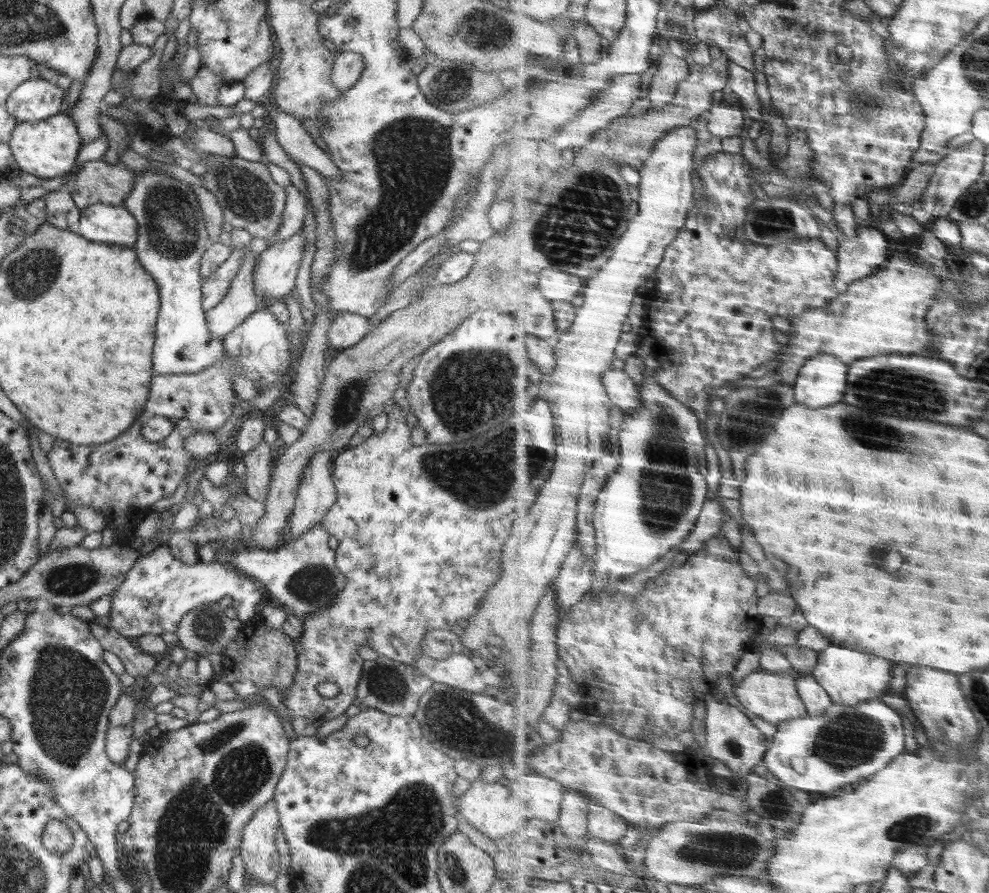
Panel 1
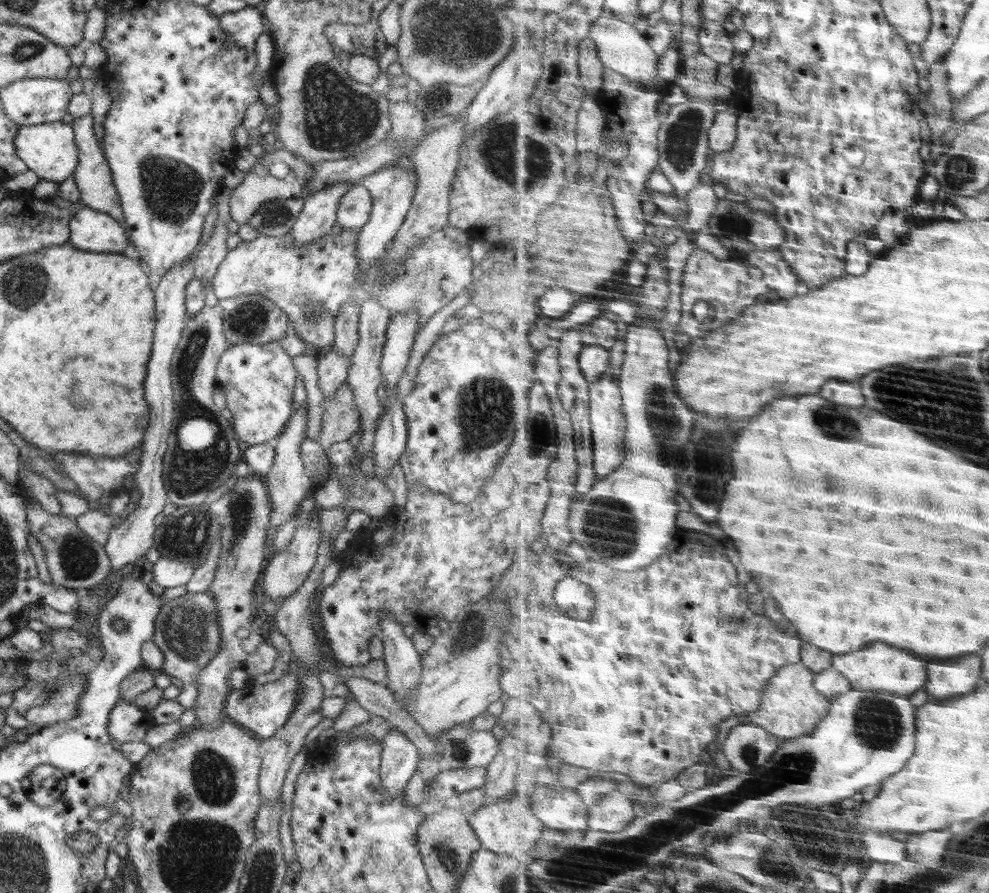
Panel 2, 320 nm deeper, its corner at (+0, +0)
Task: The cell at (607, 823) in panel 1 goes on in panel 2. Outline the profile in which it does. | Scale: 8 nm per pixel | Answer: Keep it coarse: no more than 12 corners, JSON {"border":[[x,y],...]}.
{"border":[[618,790],[590,807],[590,828],[626,830],[633,797]]}

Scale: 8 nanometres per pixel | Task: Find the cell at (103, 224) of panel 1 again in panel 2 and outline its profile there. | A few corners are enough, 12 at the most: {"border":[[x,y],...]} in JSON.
{"border":[[83,207],[68,242],[86,252],[128,252],[125,226]]}

